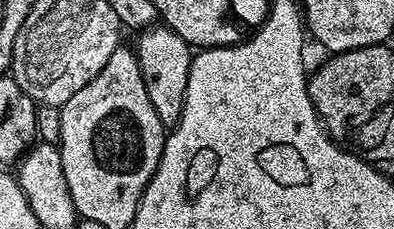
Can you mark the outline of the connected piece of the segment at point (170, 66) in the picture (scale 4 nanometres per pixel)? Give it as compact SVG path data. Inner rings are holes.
M163 23L143 30L137 37L140 38L137 39L136 45L134 44L134 52L138 59L138 67L142 71L142 83L146 83L146 95L150 95L154 111L158 111L158 119L162 119L166 127L176 125L180 121L186 99L186 83L190 79L190 67L194 56L193 46Z

